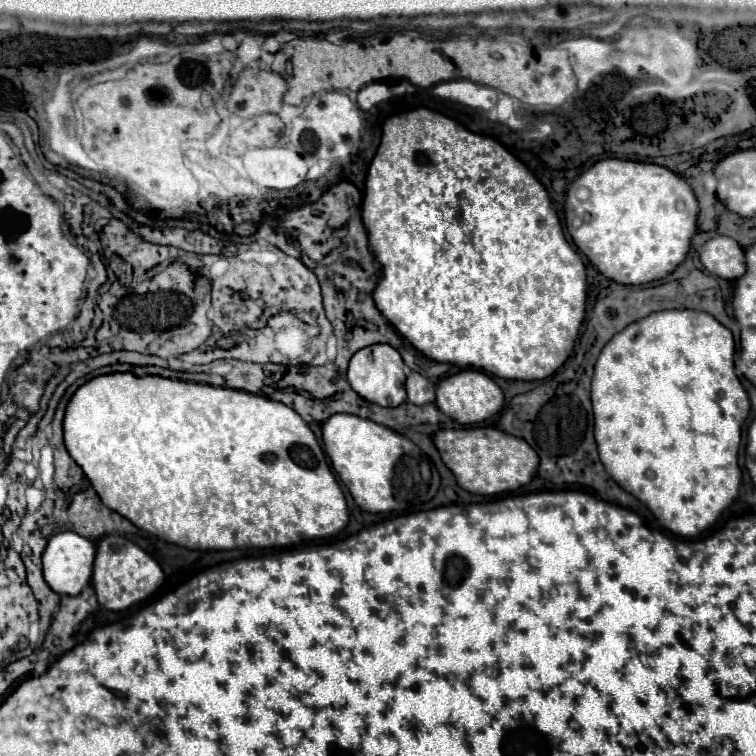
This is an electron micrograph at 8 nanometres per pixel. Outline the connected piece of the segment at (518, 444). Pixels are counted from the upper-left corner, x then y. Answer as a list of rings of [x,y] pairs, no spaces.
[[[460,428],[460,430],[440,430],[434,436],[434,444],[444,460],[444,464],[454,472],[460,488],[480,494],[494,496],[502,492],[514,492],[526,486],[540,464],[538,454],[526,444],[526,440],[510,436],[498,428]]]

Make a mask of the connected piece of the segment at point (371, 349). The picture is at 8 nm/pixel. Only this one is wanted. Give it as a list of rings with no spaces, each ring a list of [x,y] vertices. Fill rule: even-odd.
[[[372,344],[366,346],[362,350],[358,350],[348,366],[348,382],[352,386],[352,390],[368,400],[374,402],[378,406],[390,406],[396,408],[402,402],[406,402],[406,390],[404,390],[404,360],[398,354],[398,350],[394,350],[390,344]]]

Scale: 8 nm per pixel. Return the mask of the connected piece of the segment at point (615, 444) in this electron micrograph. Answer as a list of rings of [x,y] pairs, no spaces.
[[[666,310],[626,326],[600,352],[592,378],[594,436],[606,472],[644,502],[670,532],[694,538],[706,532],[736,500],[740,488],[738,446],[750,402],[734,372],[734,338],[714,316],[698,310]]]

